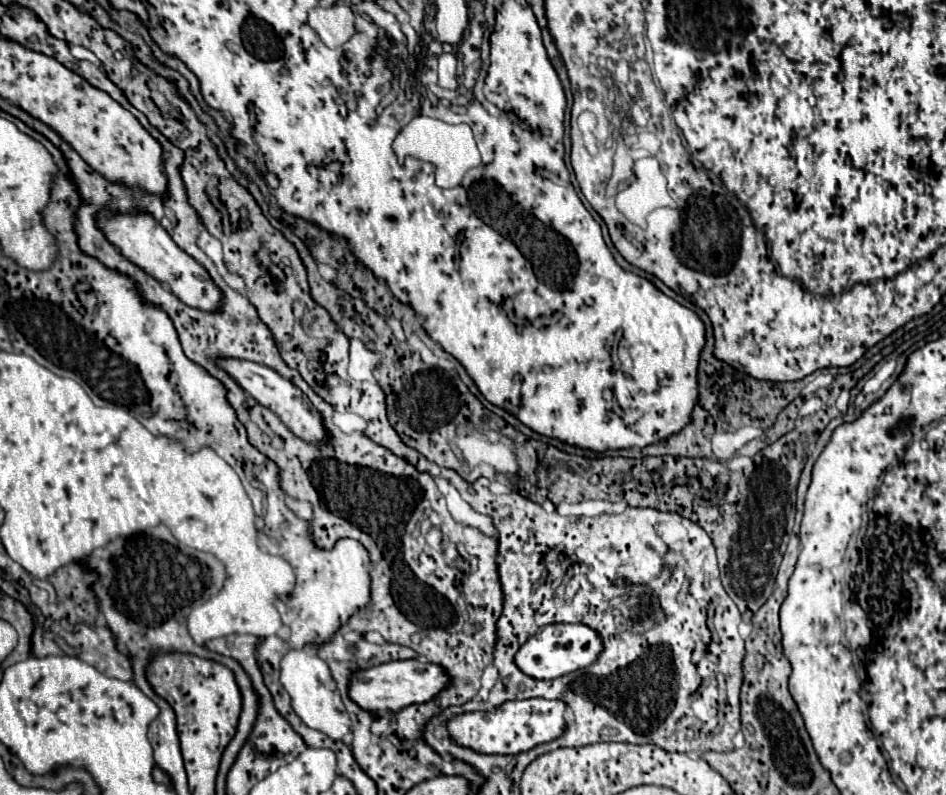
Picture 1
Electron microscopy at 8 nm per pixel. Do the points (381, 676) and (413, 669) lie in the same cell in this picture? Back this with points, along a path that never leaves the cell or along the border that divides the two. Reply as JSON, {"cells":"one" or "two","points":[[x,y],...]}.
{"cells":"one","points":[[397,669]]}

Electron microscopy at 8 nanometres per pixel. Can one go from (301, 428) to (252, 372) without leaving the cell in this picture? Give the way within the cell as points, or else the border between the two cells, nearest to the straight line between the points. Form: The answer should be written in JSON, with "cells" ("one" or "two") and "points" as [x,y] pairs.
{"cells":"one","points":[[285,397],[269,375],[257,370]]}

